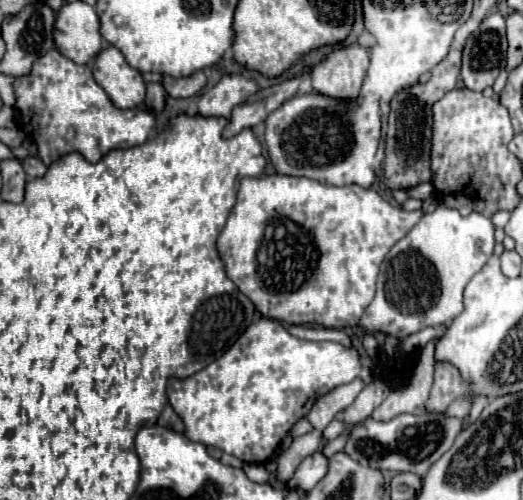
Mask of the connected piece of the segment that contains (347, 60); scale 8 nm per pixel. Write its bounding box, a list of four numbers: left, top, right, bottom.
[312,45,370,101]

